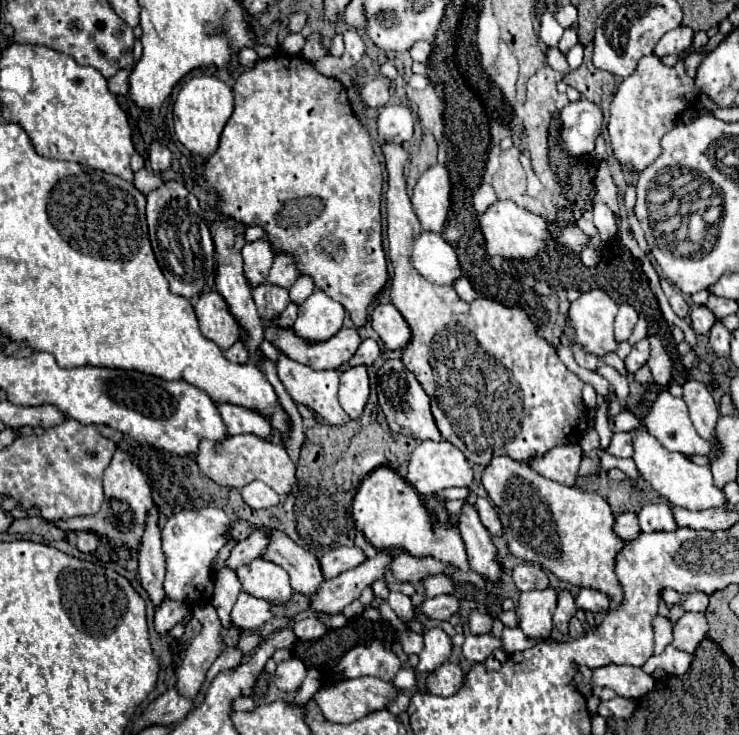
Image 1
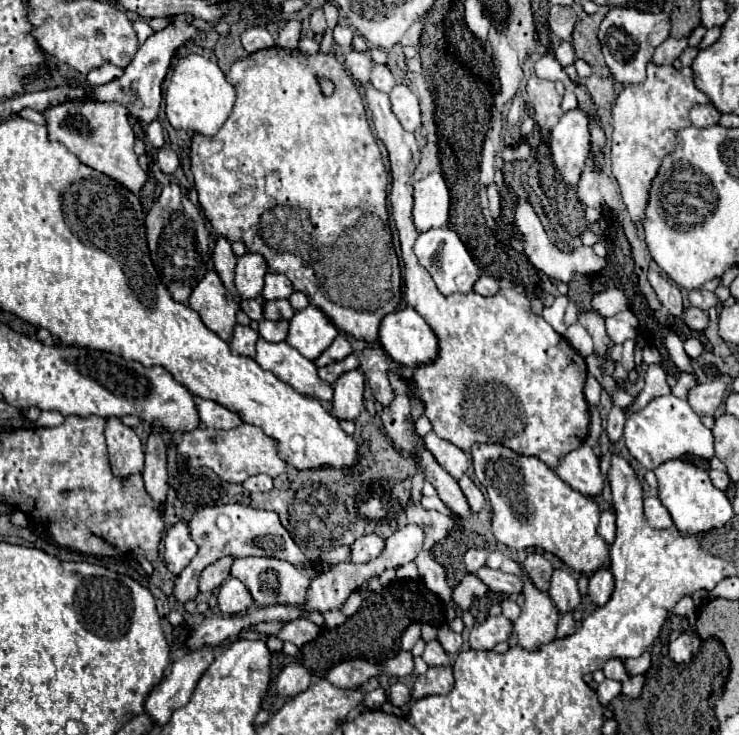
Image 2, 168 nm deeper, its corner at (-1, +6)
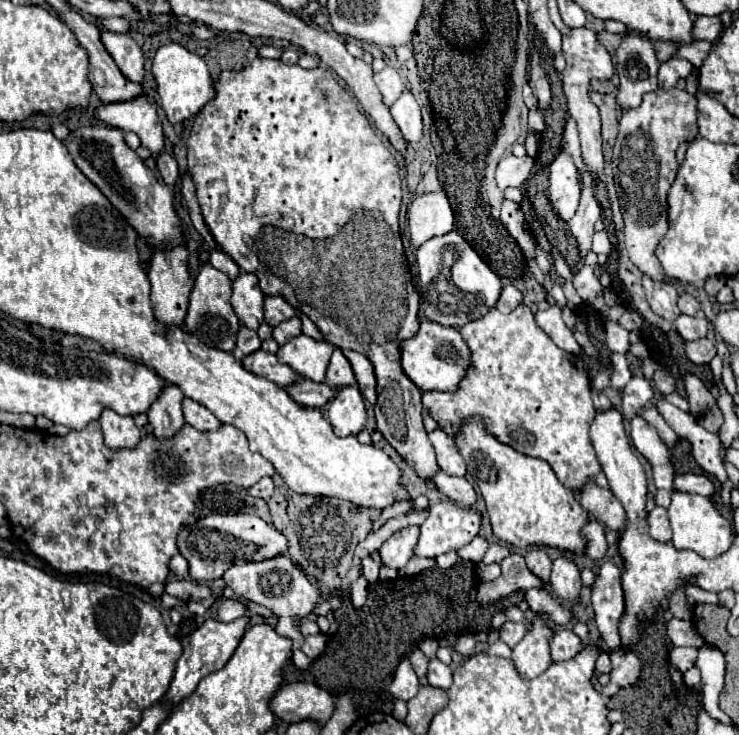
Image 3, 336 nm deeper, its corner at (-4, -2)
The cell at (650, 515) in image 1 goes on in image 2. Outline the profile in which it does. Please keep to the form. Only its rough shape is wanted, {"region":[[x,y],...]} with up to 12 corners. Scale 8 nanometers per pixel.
{"region":[[657,497],[645,499],[645,519],[655,529],[673,527]]}

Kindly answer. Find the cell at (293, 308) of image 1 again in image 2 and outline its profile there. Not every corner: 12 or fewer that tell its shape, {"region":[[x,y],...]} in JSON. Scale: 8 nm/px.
{"region":[[263,321],[259,335],[265,341],[279,343],[287,337],[289,323]]}

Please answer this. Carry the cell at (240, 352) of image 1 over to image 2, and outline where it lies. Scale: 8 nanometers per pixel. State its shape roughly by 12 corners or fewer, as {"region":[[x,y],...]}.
{"region":[[237,325],[229,345],[233,353],[255,357],[257,331]]}

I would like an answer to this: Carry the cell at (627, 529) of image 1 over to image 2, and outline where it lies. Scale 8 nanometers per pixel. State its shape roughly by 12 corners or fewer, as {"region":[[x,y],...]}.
{"region":[[601,513],[597,533],[609,545],[615,539],[615,513]]}

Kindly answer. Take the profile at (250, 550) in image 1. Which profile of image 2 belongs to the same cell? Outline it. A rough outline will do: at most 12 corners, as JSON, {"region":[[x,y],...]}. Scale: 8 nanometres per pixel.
{"region":[[223,557],[199,575],[199,591],[211,593],[229,579],[233,557]]}

